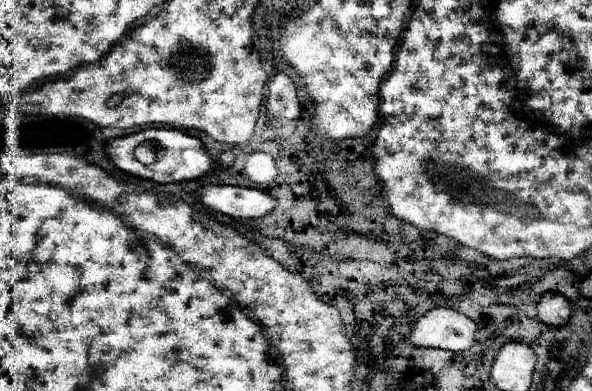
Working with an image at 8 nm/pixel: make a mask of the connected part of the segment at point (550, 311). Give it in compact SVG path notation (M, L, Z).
M545 293L537 303L537 317L545 325L561 327L569 321L569 315L571 315L571 303L559 293Z

